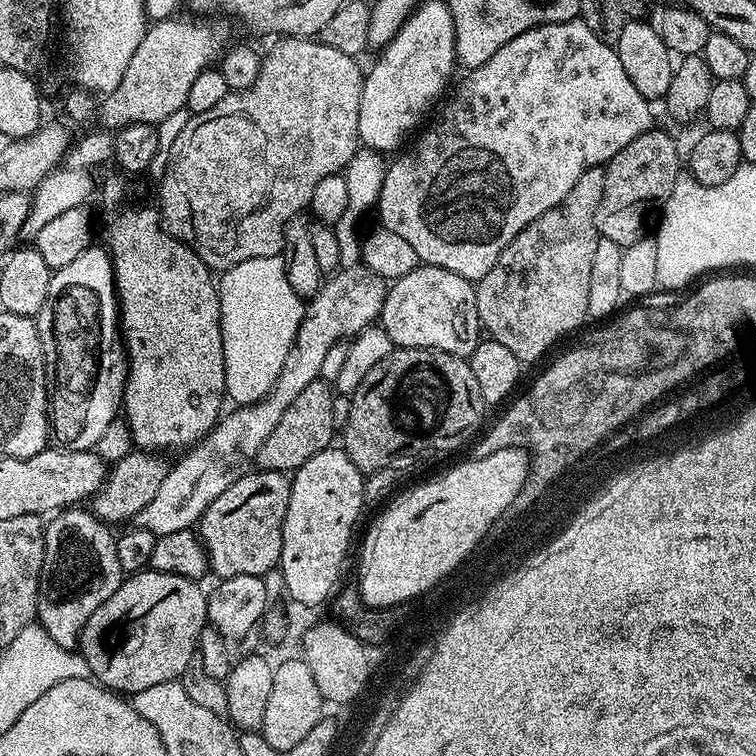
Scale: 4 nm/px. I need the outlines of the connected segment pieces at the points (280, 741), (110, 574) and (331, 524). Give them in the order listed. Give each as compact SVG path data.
M303 658L284 661L275 665L272 669L274 686L270 686L270 698L266 701L266 718L262 718L262 726L259 732L282 754L287 754L291 748L298 746L310 730L325 715L326 702L318 690L318 685L314 682L310 666Z
M69 506L57 511L45 523L44 536L45 560L35 619L58 646L75 649L81 643L85 622L126 579L122 566L118 566L116 536L109 525L103 524L84 506Z
M329 446L314 454L314 458L310 458L301 468L296 469L291 477L290 506L284 519L282 554L278 565L278 573L280 572L281 578L284 579L284 588L291 599L316 608L337 591L341 583L340 571L343 570L344 559L348 556L348 543L351 542L352 531L356 528L356 519L359 518L360 511L366 508L365 477L340 446Z

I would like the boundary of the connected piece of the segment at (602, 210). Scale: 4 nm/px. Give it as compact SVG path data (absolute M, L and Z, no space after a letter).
M653 130L646 134L638 134L626 150L618 150L614 158L604 168L606 188L602 190L602 198L596 203L596 228L603 239L614 242L618 247L626 249L634 242L645 239L648 219L655 217L663 209L674 190L674 182L682 174L682 152L676 149L676 140L668 132Z

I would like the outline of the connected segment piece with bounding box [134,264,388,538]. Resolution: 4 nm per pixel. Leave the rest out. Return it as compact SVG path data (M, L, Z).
M363 264L333 273L305 307L296 345L286 354L282 374L278 374L271 390L257 404L241 404L233 407L233 412L225 411L208 435L187 449L177 464L169 467L166 478L162 478L162 486L154 490L154 498L135 516L135 527L150 530L159 538L199 525L200 516L210 502L214 502L222 490L230 490L238 478L253 471L262 442L270 438L270 430L278 426L282 414L286 414L286 406L290 406L310 382L320 379L319 371L330 348L351 339L379 319L387 289L387 281Z

